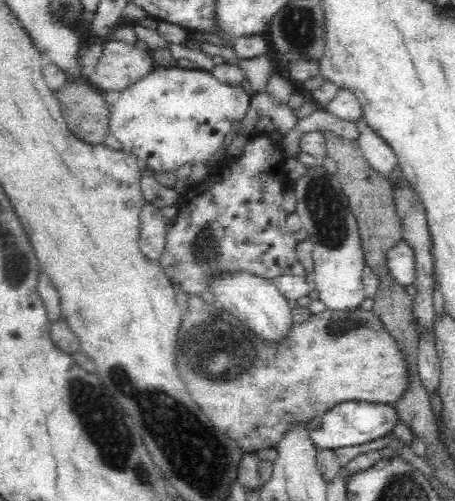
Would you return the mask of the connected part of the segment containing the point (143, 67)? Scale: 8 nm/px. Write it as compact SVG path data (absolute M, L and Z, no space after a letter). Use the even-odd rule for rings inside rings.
M121 41L106 42L100 61L86 74L87 82L100 92L122 91L132 84L151 74L156 68L150 51L142 51L135 45L125 44Z

